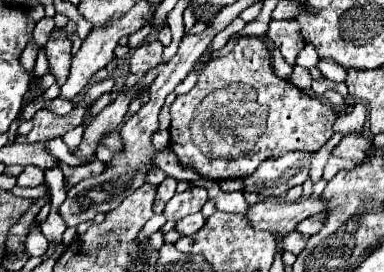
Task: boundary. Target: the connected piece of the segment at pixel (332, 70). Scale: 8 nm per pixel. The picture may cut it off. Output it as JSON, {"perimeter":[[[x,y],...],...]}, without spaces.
{"perimeter":[[[321,60],[317,64],[317,68],[321,70],[321,74],[331,80],[331,82],[345,82],[347,80],[347,70],[343,70],[339,64],[329,62],[329,60]]]}

